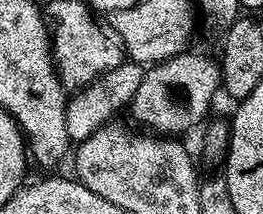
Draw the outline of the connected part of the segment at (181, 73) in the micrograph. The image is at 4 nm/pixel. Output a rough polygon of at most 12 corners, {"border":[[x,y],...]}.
{"border":[[193,52],[146,68],[127,106],[181,135],[210,116],[221,66]]}

